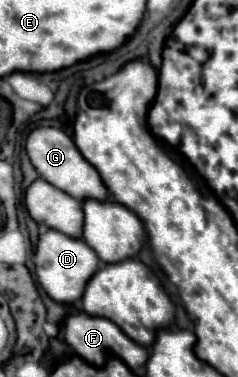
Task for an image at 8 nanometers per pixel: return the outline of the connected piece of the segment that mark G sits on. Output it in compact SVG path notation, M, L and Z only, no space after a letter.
M41 126L41 128L31 130L25 142L25 150L27 150L31 164L39 172L39 176L47 180L49 184L53 184L55 188L67 192L69 196L77 200L87 200L87 198L107 200L107 188L101 182L99 172L81 156L73 140L63 130L53 128L53 126Z

